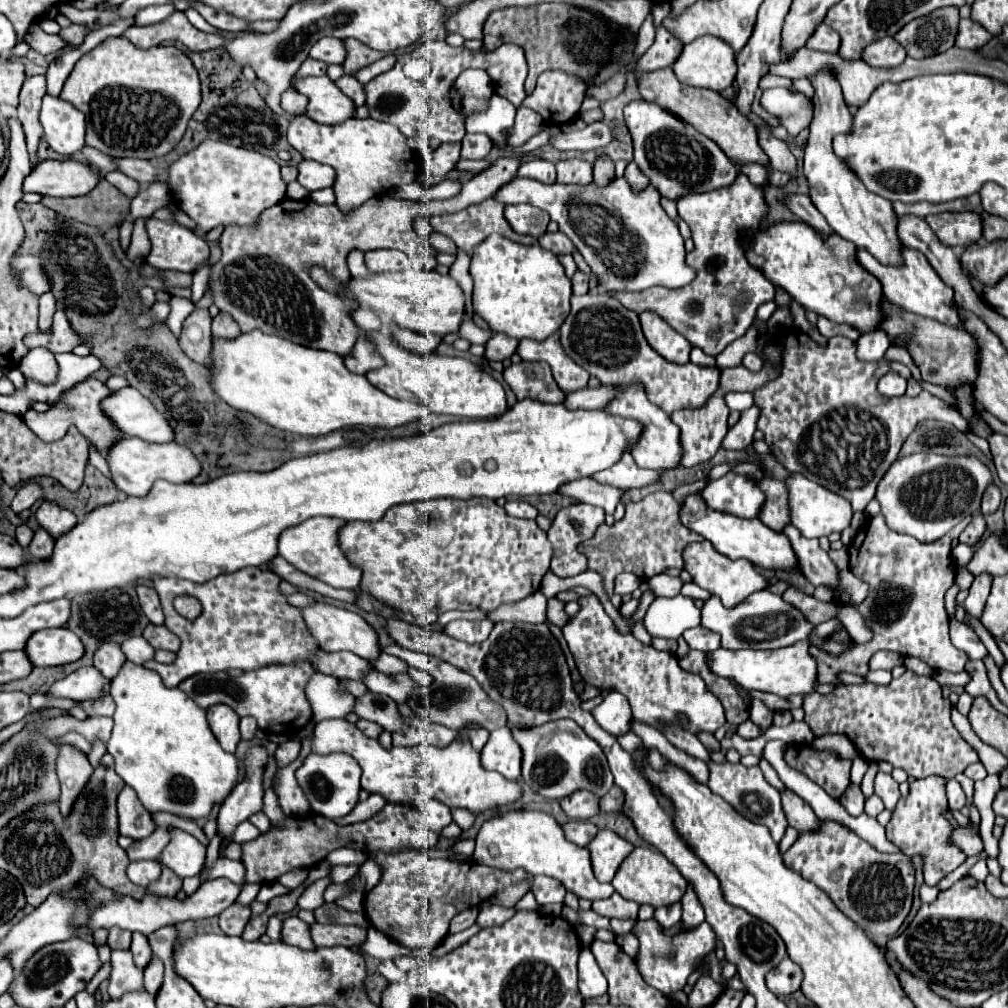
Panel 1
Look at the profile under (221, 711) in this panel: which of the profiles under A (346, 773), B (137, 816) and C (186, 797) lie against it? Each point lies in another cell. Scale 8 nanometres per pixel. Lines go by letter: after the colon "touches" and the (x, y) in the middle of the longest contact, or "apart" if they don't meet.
A: apart
B: apart
C: touches (214, 735)

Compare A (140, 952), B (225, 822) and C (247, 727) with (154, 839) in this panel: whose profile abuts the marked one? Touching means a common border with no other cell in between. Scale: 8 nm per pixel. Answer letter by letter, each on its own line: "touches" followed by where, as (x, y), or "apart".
A: apart
B: apart
C: apart

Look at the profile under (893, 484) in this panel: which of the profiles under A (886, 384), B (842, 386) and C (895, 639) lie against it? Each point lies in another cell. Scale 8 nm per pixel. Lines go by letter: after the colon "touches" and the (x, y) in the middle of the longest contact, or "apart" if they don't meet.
A: apart
B: touches (882, 476)
C: touches (914, 535)

